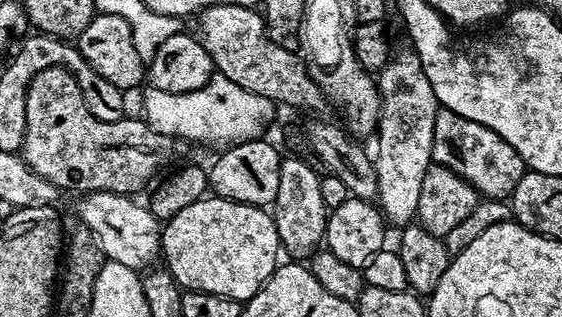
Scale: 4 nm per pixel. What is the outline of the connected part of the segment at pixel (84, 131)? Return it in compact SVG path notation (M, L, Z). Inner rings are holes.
M65 66L43 68L43 72L35 75L27 88L25 143L19 153L33 171L43 176L43 180L55 184L58 191L110 190L116 194L136 195L138 193L136 190L143 189L145 185L148 187L166 169L164 166L173 158L173 145L175 145L173 138L153 130L140 117L124 117L110 122L99 120L85 103L85 94L75 76Z

